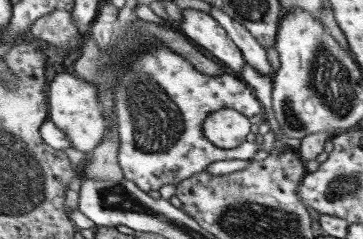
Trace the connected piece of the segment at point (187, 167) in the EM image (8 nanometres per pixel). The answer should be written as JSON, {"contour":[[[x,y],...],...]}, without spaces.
{"contour":[[[148,44],[131,61],[131,64],[121,71],[118,79],[118,85],[113,89],[119,132],[118,162],[122,168],[123,177],[134,181],[142,191],[156,191],[162,185],[176,185],[183,179],[205,171],[208,165],[217,161],[254,158],[257,148],[252,147],[247,140],[234,149],[220,149],[203,134],[203,123],[209,113],[232,108],[243,113],[247,118],[257,113],[262,114],[261,103],[254,95],[253,89],[237,75],[227,73],[206,75],[181,55],[170,50],[166,44]]]}

